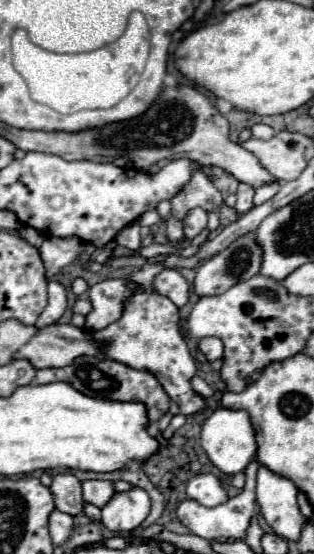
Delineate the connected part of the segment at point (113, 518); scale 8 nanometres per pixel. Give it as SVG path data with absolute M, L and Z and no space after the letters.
M133 487L125 493L115 493L105 507L101 507L101 523L113 533L131 533L137 529L149 515L151 501L149 495Z

